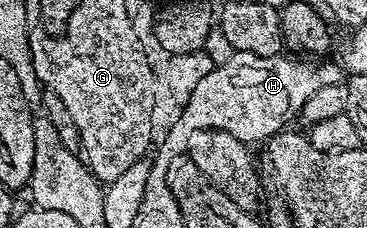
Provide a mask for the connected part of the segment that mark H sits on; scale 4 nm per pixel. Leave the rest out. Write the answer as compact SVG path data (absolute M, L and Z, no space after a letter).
M232 52L230 59L216 65L197 87L193 95L182 102L183 114L175 121L175 126L167 133L163 145L173 156L182 158L187 149L187 140L194 133L200 135L208 131L228 133L233 139L244 143L266 142L276 133L284 132L290 121L298 118L305 99L313 91L321 91L323 85L336 84L340 79L335 65L315 66L311 61L294 61L288 55L262 57L252 53Z

